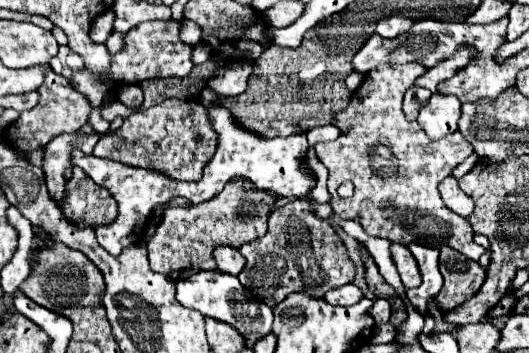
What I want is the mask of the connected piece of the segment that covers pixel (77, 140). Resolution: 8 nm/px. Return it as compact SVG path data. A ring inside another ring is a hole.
M74 132L74 134L62 134L56 136L46 148L44 148L44 172L46 172L46 182L50 196L60 204L64 198L64 170L70 164L70 150L94 150L97 142L104 134L84 134L84 132Z

